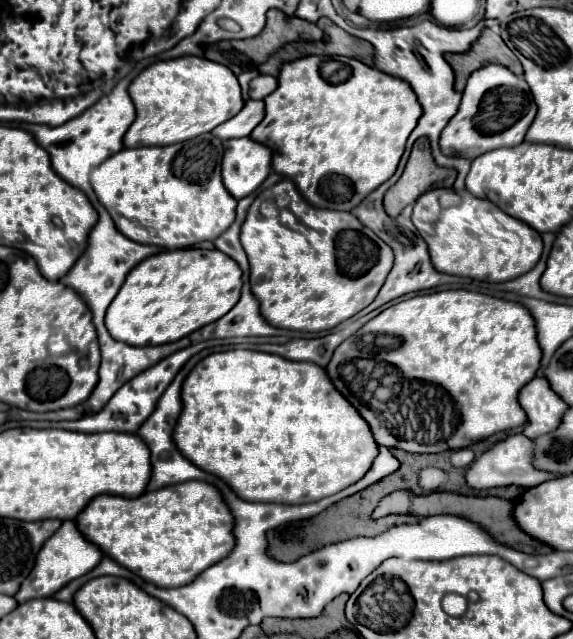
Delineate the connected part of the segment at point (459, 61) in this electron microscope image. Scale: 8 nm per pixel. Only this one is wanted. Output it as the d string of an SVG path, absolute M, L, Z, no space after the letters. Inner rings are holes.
M484 28L482 36L472 44L472 48L464 54L444 54L444 60L452 66L454 74L456 74L456 82L454 82L454 90L462 92L466 86L468 76L486 66L486 64L502 64L508 70L512 70L516 76L522 76L522 64L518 62L518 58L514 56L514 52L504 44L504 40L494 34L490 28Z

